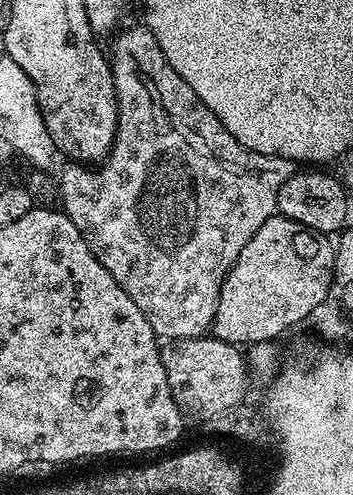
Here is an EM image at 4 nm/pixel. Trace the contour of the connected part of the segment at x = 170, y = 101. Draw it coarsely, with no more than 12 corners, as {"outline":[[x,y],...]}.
{"outline":[[148,27],[65,215],[162,340],[199,339],[292,159],[249,151]]}

